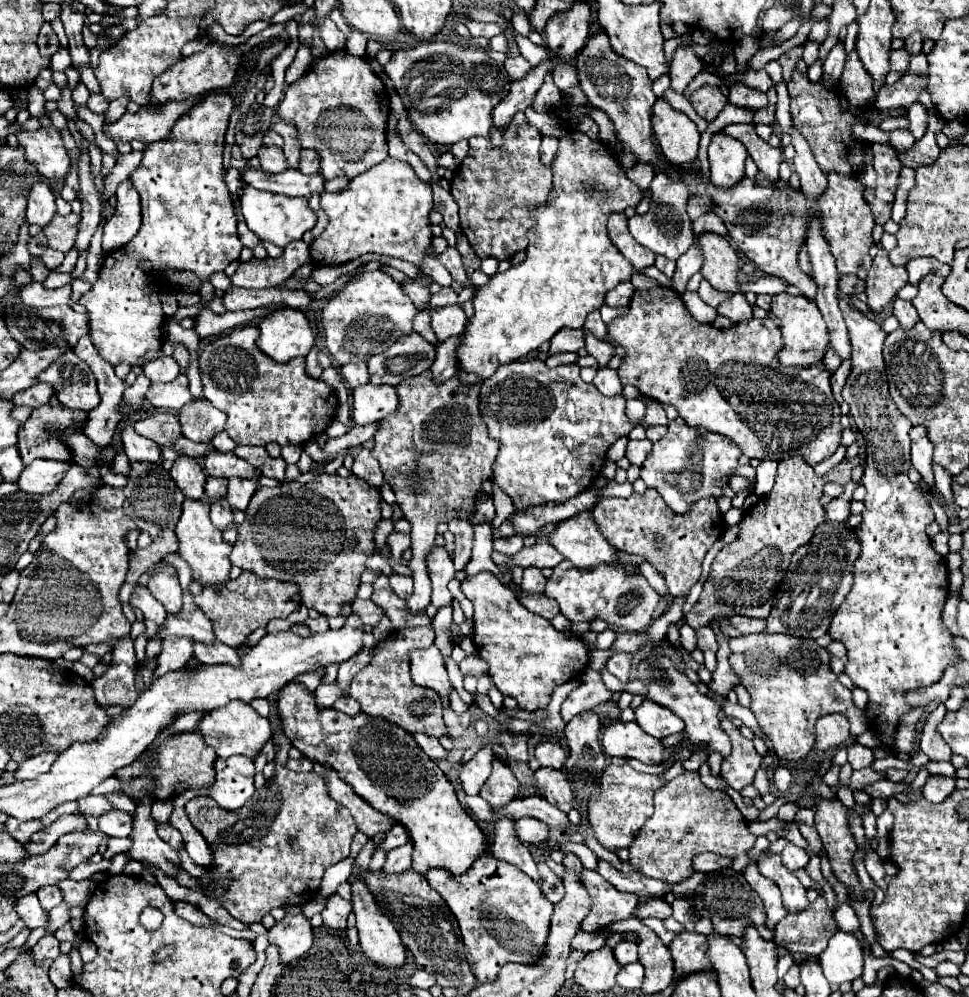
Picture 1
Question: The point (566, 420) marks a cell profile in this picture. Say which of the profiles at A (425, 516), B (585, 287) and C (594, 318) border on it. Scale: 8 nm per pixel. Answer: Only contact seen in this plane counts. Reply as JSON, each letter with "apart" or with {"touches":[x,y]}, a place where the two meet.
{"A":{"touches":[487,431]},"B":{"touches":[497,370]},"C":"apart"}

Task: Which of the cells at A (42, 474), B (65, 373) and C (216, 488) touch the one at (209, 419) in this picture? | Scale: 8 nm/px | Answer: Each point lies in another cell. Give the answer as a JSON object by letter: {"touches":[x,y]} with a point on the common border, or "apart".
{"A":"apart","B":"apart","C":"apart"}

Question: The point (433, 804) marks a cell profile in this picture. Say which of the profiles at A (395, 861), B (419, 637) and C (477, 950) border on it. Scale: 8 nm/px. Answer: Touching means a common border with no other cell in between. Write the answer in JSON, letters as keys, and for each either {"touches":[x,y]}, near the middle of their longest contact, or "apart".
{"A":{"touches":[411,853]},"B":{"touches":[387,721]},"C":{"touches":[454,873]}}

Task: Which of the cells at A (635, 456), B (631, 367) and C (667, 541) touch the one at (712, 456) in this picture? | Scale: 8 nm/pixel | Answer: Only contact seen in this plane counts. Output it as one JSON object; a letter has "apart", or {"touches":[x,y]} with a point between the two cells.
{"A":{"touches":[647,454]},"B":{"touches":[713,432]},"C":{"touches":[668,505]}}

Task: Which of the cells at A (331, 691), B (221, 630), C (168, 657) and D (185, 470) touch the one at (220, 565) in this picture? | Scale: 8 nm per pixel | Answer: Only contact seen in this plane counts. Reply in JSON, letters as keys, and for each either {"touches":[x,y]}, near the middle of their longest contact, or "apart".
{"A":"apart","B":{"touches":[216,584]},"C":"apart","D":{"touches":[194,499]}}

